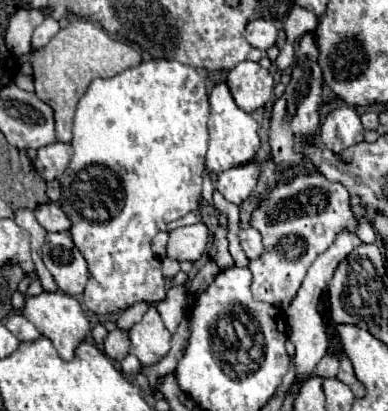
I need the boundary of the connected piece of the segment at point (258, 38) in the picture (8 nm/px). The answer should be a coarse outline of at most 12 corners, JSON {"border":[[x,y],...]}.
{"border":[[258,18],[248,22],[246,40],[260,50],[274,46],[278,30]]}

